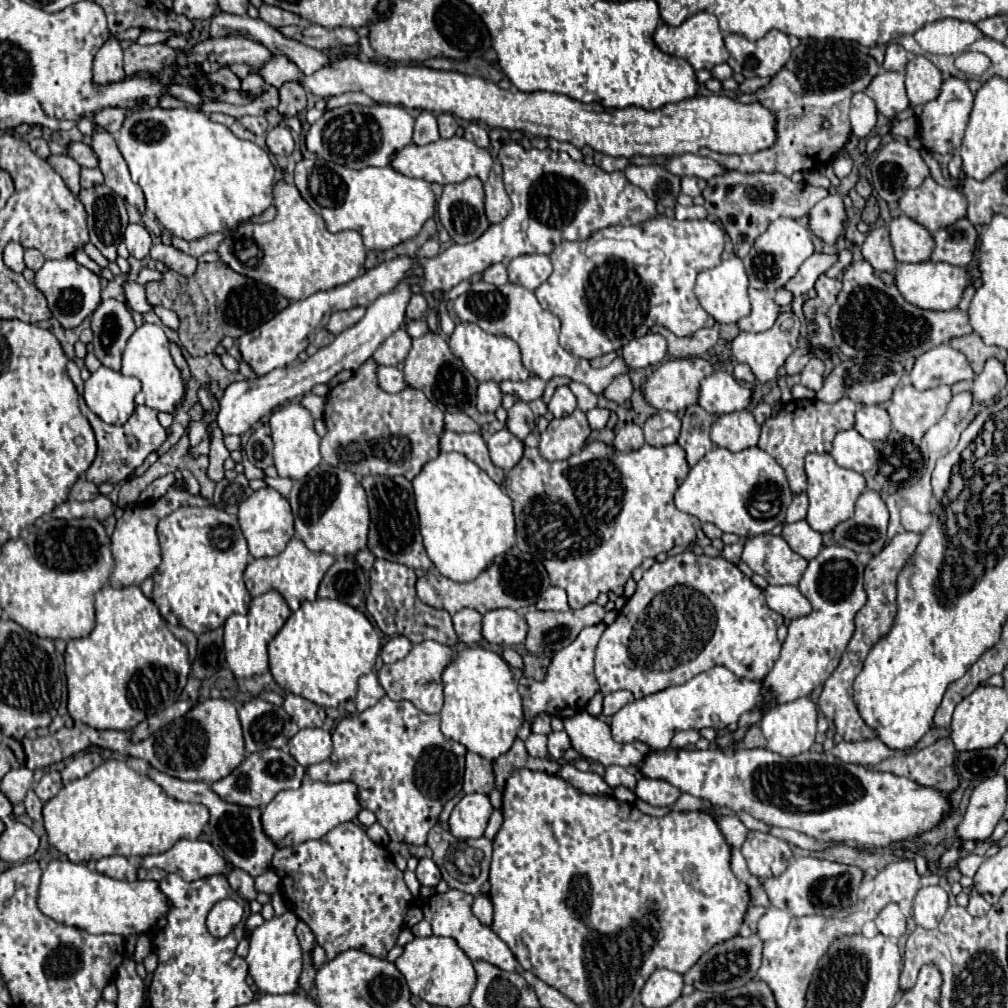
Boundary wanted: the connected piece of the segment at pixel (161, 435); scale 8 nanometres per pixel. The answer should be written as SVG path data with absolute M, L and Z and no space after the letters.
M80 397L80 411L88 417L94 433L96 433L96 441L98 441L98 455L94 459L94 463L90 465L90 469L86 471L86 479L94 481L96 485L100 483L120 483L126 481L128 475L154 451L160 449L160 445L166 441L166 429L158 423L156 419L156 411L148 409L146 405L138 405L132 413L132 417L124 423L124 425L108 425L104 423L98 415L94 415L86 403Z

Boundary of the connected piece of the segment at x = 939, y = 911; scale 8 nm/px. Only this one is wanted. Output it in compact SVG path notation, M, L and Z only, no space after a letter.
M938 885L922 887L914 897L912 909L916 925L924 929L934 929L948 909L948 893Z

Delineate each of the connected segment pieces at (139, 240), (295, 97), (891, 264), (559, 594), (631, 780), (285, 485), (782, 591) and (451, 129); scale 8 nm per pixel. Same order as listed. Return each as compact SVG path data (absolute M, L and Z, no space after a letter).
M128 225L124 233L124 241L126 241L130 255L136 259L144 259L152 247L150 233L142 225Z
M286 83L284 87L278 89L278 111L286 117L290 115L298 115L300 111L304 111L304 101L306 101L306 93L300 85L296 83Z
M876 227L868 231L862 243L862 257L876 269L892 273L896 269L896 259L890 247L890 235L886 227Z
M548 587L542 595L540 601L536 603L538 609L542 611L568 611L568 595L560 587Z
M610 765L606 767L606 775L604 781L610 787L626 787L626 789L634 789L636 787L636 777L630 769L620 767L620 765Z
M264 477L264 481L266 481L266 485L268 487L272 487L272 489L276 489L280 495L288 495L290 493L290 489L292 489L292 481L290 479L282 479L282 477L278 477L278 479L272 479L272 477Z
M768 585L764 593L768 607L786 619L804 617L812 611L810 601L798 591L796 585Z
M442 113L442 115L438 115L438 127L440 127L440 137L442 137L442 139L450 139L450 137L454 137L454 133L456 133L456 129L458 129L460 125L458 125L458 121L454 119L454 115Z

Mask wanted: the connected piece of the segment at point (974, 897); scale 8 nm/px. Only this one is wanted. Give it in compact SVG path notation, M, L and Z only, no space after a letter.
M972 893L970 895L970 903L968 903L966 909L968 909L970 915L980 917L980 915L986 915L990 911L990 905L984 901L984 897L980 893Z

